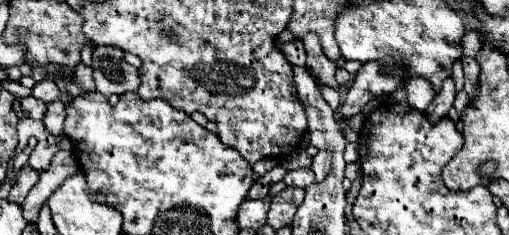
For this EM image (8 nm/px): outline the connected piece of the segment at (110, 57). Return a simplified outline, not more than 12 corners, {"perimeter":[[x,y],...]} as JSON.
{"perimeter":[[95,46],[95,88],[111,94],[137,92],[137,68],[115,46]]}

